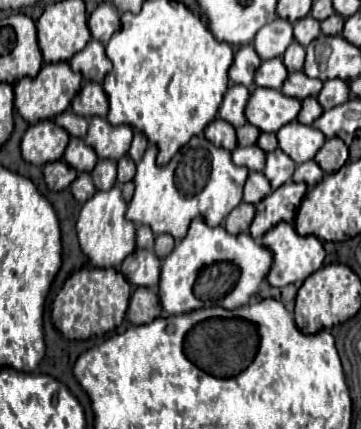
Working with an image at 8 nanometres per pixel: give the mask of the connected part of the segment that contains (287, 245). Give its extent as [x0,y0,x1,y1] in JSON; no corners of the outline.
[261,222,325,288]

